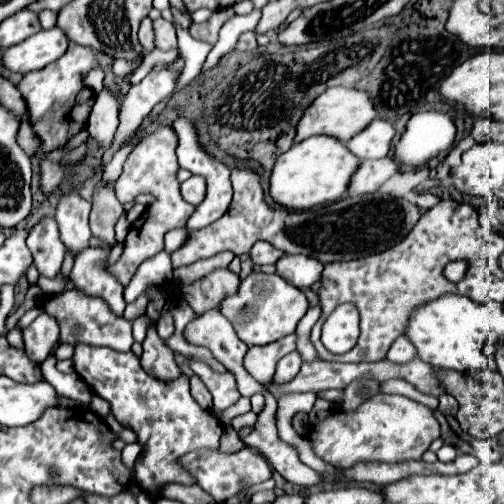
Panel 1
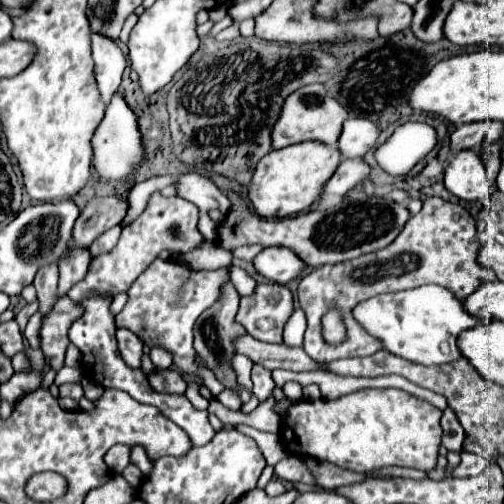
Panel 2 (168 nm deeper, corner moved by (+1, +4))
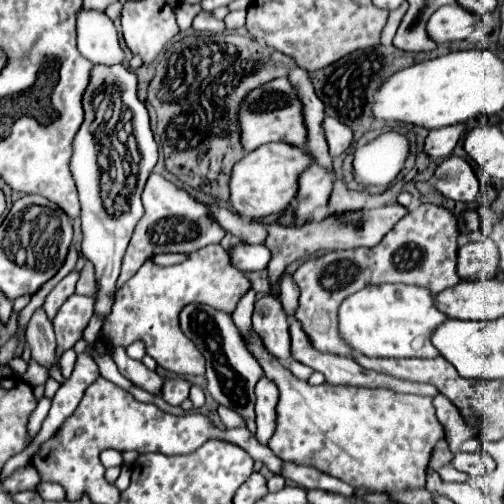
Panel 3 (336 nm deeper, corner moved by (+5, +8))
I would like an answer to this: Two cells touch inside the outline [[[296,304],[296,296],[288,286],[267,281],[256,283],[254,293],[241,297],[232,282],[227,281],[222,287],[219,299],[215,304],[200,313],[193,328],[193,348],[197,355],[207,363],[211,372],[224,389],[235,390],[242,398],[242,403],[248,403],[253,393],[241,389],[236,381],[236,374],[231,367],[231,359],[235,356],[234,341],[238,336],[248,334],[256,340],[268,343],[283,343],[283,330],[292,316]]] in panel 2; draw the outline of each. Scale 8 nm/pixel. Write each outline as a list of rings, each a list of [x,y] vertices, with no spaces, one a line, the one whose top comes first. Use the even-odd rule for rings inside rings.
[[[227,281],[222,287],[219,299],[215,301],[215,304],[203,310],[196,320],[195,328],[193,328],[193,348],[197,355],[200,355],[201,359],[207,363],[218,381],[224,385],[224,389],[237,391],[237,395],[242,398],[241,402],[248,403],[253,393],[241,389],[236,381],[234,369],[231,367],[231,359],[235,356],[234,341],[238,336],[245,334],[244,328],[235,321],[240,299],[241,296],[234,284]]]
[[[272,281],[256,283],[254,293],[241,297],[235,321],[244,328],[246,334],[256,340],[283,343],[285,324],[288,323],[296,306],[296,296],[292,294],[288,286]]]

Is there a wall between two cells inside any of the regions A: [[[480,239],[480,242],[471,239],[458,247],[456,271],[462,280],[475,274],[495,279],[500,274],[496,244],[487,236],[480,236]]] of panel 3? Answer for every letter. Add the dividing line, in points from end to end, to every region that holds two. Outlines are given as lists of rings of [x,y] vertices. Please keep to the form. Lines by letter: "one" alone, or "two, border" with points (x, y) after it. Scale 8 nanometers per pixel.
A: one

